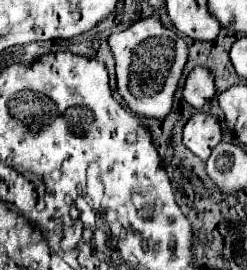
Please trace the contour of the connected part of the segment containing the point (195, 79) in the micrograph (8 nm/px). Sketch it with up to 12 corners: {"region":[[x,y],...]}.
{"region":[[204,67],[186,77],[182,99],[202,109],[214,97],[214,81]]}

